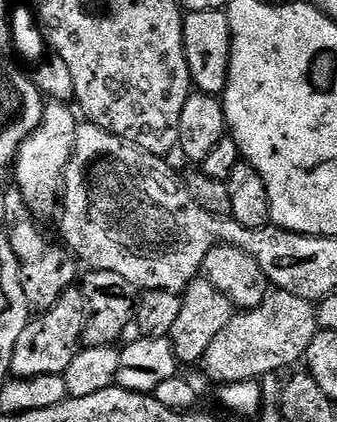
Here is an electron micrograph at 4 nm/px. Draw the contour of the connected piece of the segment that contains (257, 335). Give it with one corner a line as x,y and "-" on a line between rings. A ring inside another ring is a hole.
270,290
261,304
239,311
228,326
212,338
212,344
201,358
200,368
218,386
245,380
261,381
262,376
273,377
281,368
293,369
293,364
305,357
312,338
319,330
318,314
311,301
296,294

